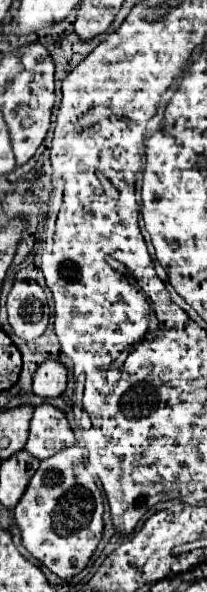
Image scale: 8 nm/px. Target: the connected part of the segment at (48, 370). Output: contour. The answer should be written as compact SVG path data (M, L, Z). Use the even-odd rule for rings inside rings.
M45 361L33 375L33 393L43 399L59 397L67 385L67 369L59 361Z

